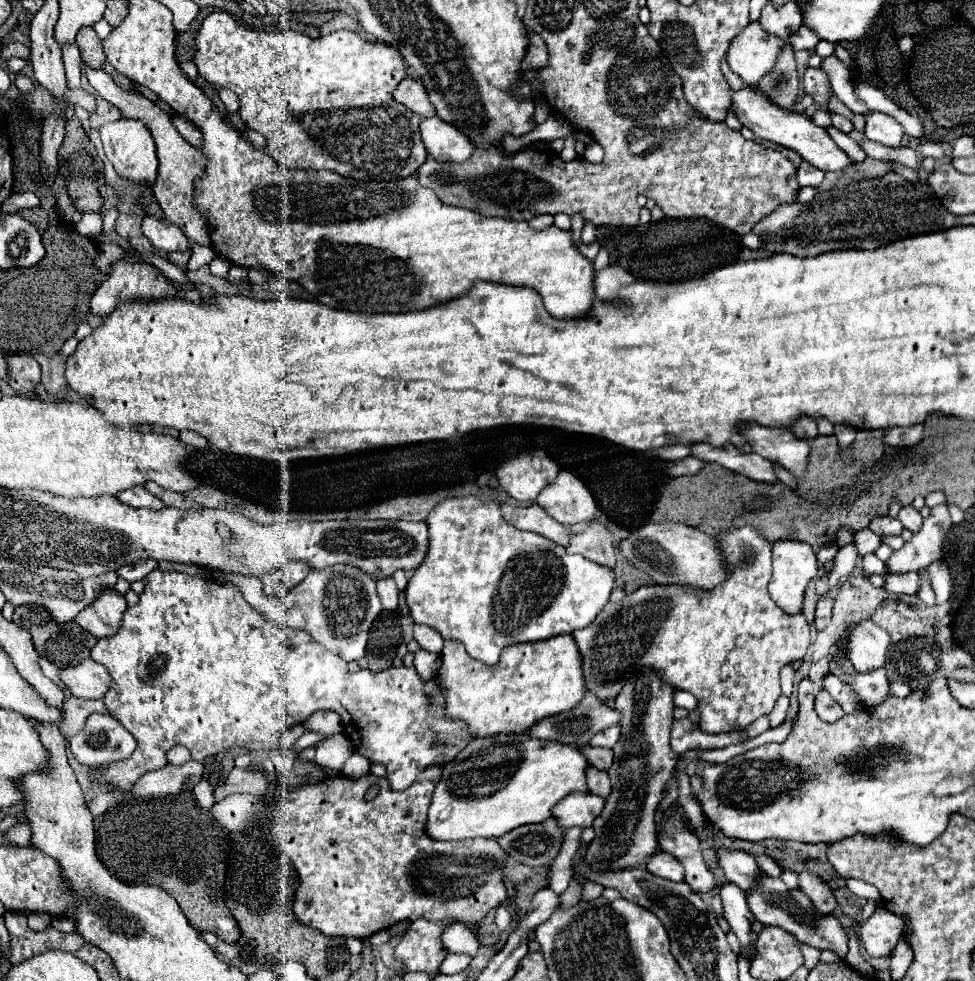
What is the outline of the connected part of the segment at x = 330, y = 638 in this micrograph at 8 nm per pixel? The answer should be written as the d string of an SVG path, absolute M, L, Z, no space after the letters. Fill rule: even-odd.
M332 566L322 572L312 570L296 588L292 588L284 598L268 598L262 592L258 578L242 574L220 574L216 576L220 584L230 584L240 590L244 600L260 610L268 620L286 624L298 630L308 630L308 634L324 648L336 652L342 660L360 660L366 654L368 630L374 618L380 614L382 604L376 594L376 580L352 566Z

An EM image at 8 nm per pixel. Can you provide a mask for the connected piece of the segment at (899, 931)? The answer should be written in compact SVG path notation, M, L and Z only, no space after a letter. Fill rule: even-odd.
M876 908L876 912L862 924L860 938L870 956L888 956L904 934L904 918Z

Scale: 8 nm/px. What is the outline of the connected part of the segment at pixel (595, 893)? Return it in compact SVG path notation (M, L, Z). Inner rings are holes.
M580 876L580 880L584 882L584 892L582 892L582 900L584 902L590 902L590 900L596 900L596 898L600 898L602 896L602 886L600 884L596 884L596 882L590 882L590 880L586 880L586 878L582 878Z

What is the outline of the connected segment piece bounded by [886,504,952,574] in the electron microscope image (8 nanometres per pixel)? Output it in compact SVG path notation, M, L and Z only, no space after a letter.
M940 504L930 510L930 516L924 518L924 526L906 542L900 550L892 552L886 562L886 572L910 572L922 570L928 564L942 558L942 546L946 542L950 530L950 514L948 506Z

